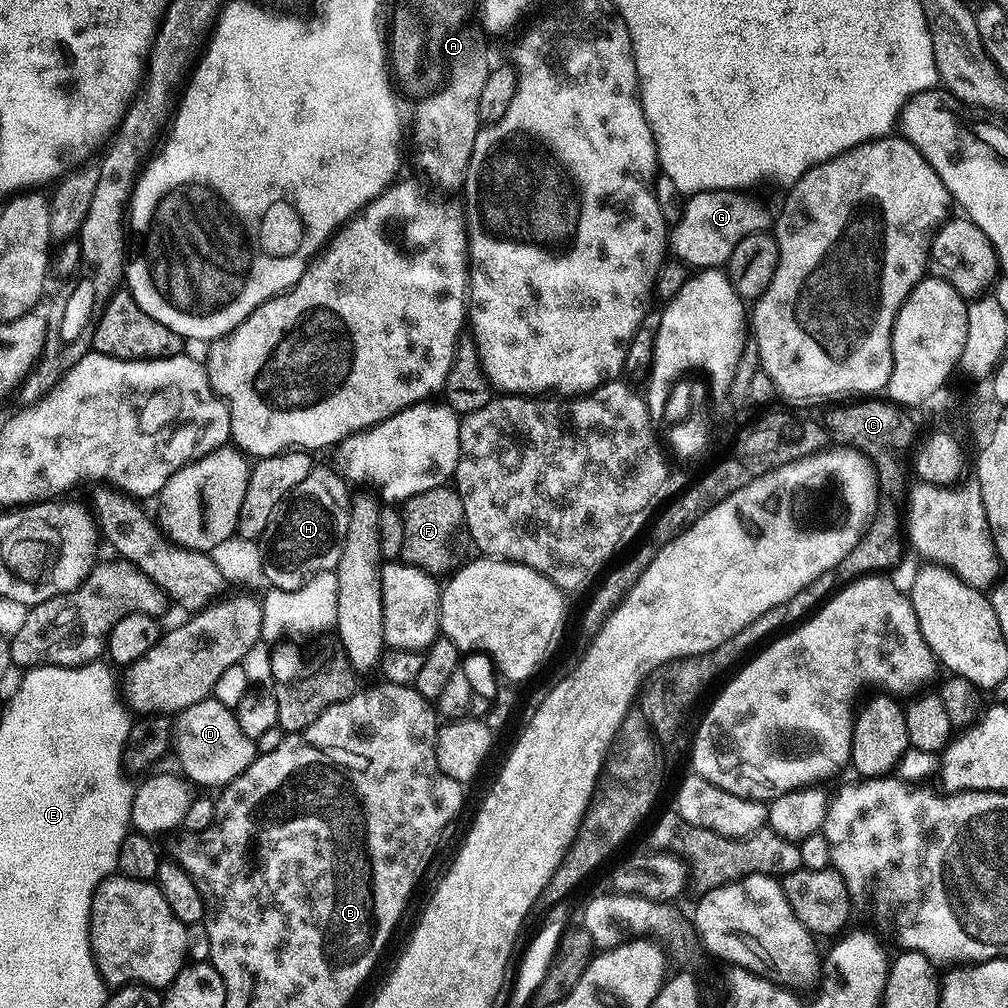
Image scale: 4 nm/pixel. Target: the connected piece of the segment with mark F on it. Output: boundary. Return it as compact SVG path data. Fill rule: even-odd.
M455 487L435 488L417 496L411 496L403 501L402 515L405 533L402 537L400 556L403 563L423 572L429 572L437 578L447 577L465 563L466 525L462 498L456 493Z

